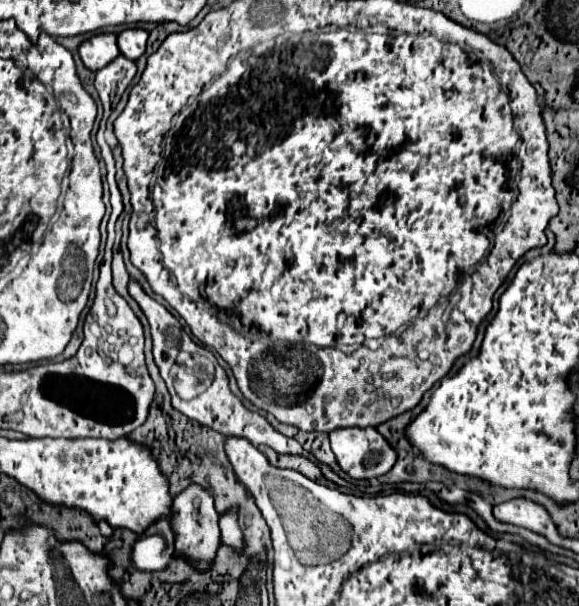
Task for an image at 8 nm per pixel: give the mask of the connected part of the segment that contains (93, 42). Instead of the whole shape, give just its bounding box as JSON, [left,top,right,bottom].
[79,32,119,70]

